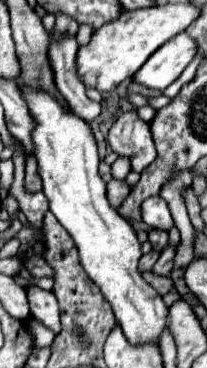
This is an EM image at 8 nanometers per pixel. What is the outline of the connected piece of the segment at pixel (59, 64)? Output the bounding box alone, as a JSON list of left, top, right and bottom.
[50,37,100,121]

